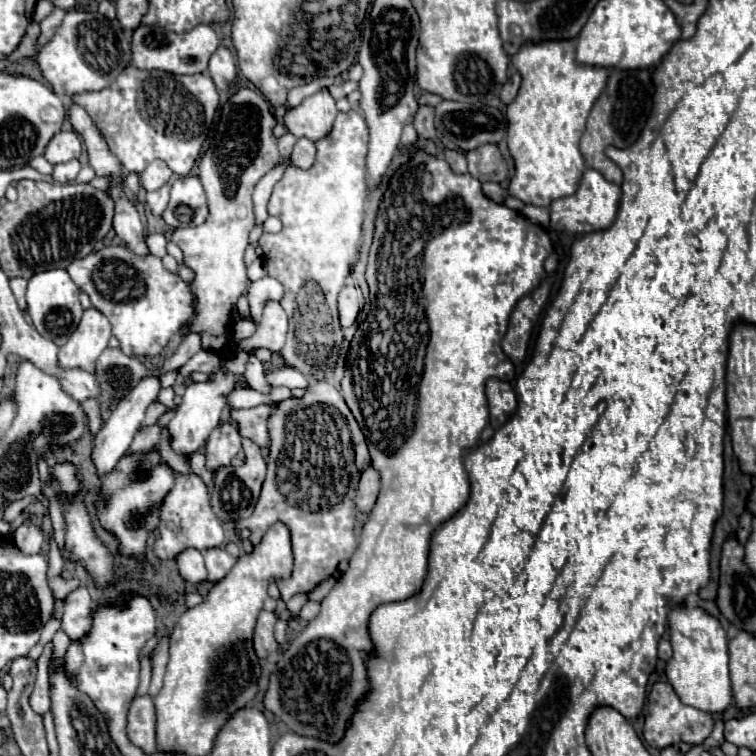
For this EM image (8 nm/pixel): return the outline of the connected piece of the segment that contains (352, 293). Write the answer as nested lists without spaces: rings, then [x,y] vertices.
[[[347,285],[339,293],[339,319],[341,327],[351,327],[363,307],[363,293],[355,285]]]

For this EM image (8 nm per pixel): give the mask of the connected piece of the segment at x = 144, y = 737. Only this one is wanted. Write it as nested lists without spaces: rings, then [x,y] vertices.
[[[149,695],[135,697],[131,707],[129,707],[129,717],[127,717],[127,733],[129,739],[141,747],[147,755],[157,751],[155,743],[155,707],[153,699]]]

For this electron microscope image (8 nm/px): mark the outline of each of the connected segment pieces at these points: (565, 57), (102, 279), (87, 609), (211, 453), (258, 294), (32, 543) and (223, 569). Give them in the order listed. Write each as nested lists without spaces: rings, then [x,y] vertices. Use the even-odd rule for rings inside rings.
[[[573,41],[527,43],[511,63],[519,69],[523,85],[511,105],[507,105],[507,147],[515,161],[515,175],[511,177],[507,193],[527,205],[549,207],[557,197],[567,197],[577,191],[585,161],[579,151],[579,139],[593,101],[605,87],[609,69],[579,65],[575,61]]]
[[[109,245],[99,251],[89,253],[89,257],[77,259],[67,267],[67,273],[79,287],[79,291],[87,293],[93,307],[101,309],[105,317],[111,321],[113,335],[119,339],[119,349],[125,355],[135,357],[147,357],[147,355],[159,355],[163,347],[169,343],[169,339],[175,333],[181,333],[187,329],[193,317],[193,295],[187,287],[187,283],[177,275],[163,267],[161,259],[155,255],[137,255],[127,245]]]
[[[77,587],[65,597],[65,613],[61,619],[61,629],[69,635],[69,639],[81,639],[89,633],[91,607],[93,603],[85,587]]]
[[[233,423],[219,425],[207,439],[205,445],[205,457],[207,457],[207,469],[211,473],[217,473],[217,469],[227,467],[231,459],[241,451],[241,435]]]
[[[263,277],[253,281],[249,287],[249,305],[251,305],[251,321],[255,325],[261,323],[261,313],[267,301],[279,301],[283,297],[283,285],[273,277]]]
[[[23,523],[15,529],[13,533],[13,541],[15,545],[23,551],[23,553],[37,553],[45,541],[43,531],[37,525],[31,523]]]
[[[221,547],[203,551],[203,557],[205,557],[207,573],[209,573],[207,581],[211,581],[211,583],[221,581],[221,579],[231,571],[231,567],[237,563],[237,559],[231,557],[231,555],[229,555],[225,549],[221,549]]]

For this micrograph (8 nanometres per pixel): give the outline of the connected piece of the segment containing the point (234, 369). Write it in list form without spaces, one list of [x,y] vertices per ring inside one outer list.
[[[239,352],[236,353],[235,359],[227,359],[224,363],[224,366],[228,371],[231,371],[235,375],[243,375],[245,372],[246,363],[249,358],[249,354],[247,352]]]

